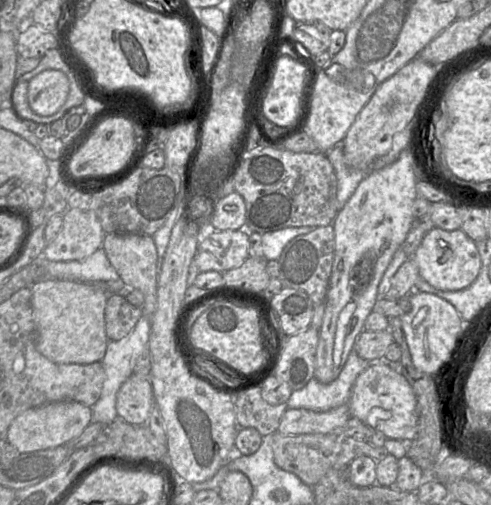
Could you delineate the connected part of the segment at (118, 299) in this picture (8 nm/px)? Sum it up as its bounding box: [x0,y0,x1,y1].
[105,293,142,341]

